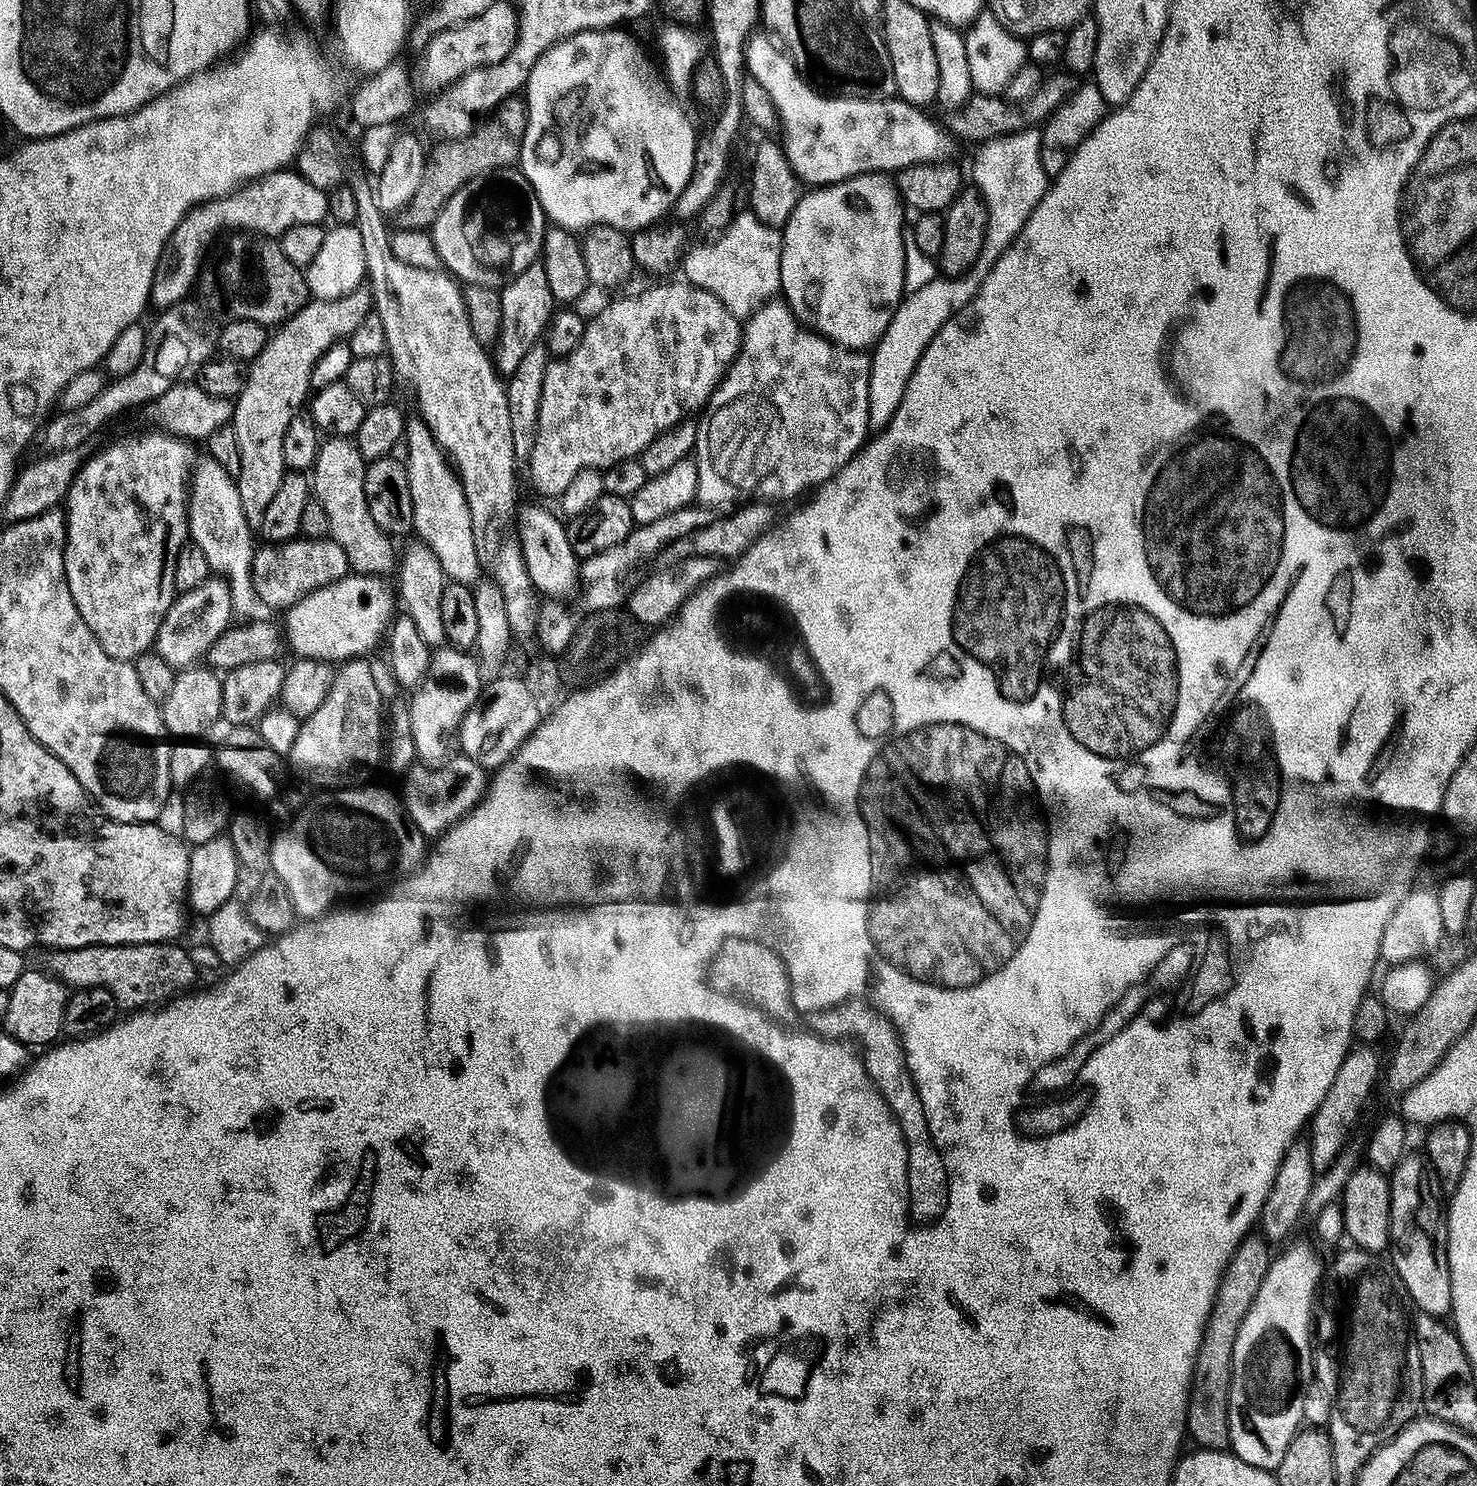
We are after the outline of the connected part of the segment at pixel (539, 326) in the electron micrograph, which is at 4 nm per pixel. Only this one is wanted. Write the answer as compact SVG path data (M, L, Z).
M543 263L526 264L519 270L521 272L505 288L499 289L502 298L502 326L494 345L494 367L501 374L511 374L518 370L518 362L522 362L522 358L526 358L526 350L533 348L545 335L554 315L550 281L546 279Z

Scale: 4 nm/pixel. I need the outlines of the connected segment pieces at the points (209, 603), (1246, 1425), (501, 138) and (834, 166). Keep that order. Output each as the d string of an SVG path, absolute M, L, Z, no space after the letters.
M213 563L202 574L199 584L181 591L160 623L154 652L172 669L195 665L199 661L196 659L205 657L212 643L230 626L231 620L228 619L232 616L232 592L228 584L233 582L234 576L230 569L220 564L223 563Z
M1291 1244L1268 1265L1258 1298L1254 1298L1254 1306L1250 1306L1250 1314L1246 1314L1238 1330L1228 1399L1231 1451L1250 1466L1269 1470L1278 1468L1284 1451L1300 1432L1304 1419L1303 1399L1314 1380L1314 1305L1322 1284L1322 1264L1320 1268L1320 1256L1310 1245Z
M509 98L495 109L494 115L484 125L473 127L472 133L457 140L441 139L436 149L431 149L422 174L422 183L418 186L414 198L399 213L399 223L406 228L417 230L431 229L438 214L450 202L450 198L461 188L479 176L488 172L497 172L499 168L511 168L519 161L522 138L526 134L528 106L523 99Z
M758 34L748 37L746 72L770 94L784 132L784 153L805 185L837 184L863 172L896 174L912 164L944 162L955 154L958 144L952 133L947 127L939 128L924 113L927 111L899 98L858 100L855 96L821 94L801 75L791 56L769 40Z

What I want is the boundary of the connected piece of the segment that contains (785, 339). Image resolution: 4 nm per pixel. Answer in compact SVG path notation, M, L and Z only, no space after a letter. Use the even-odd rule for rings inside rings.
M773 298L762 305L751 316L747 317L742 324L742 335L740 338L740 352L736 355L736 361L728 368L720 384L712 391L712 396L707 402L706 413L708 421L702 424L702 444L708 447L708 464L697 463L698 490L696 500L701 505L718 507L720 502L731 501L752 502L759 498L764 502L777 502L776 500L788 500L799 492L807 493L817 486L829 480L834 473L850 458L864 447L870 436L870 425L868 423L868 407L870 406L870 370L872 369L871 359L863 351L855 348L844 348L841 344L834 343L826 336L802 324L800 319L792 313L783 299Z

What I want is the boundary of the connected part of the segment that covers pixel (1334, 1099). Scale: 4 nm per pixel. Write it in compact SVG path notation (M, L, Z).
M1356 1046L1356 1047L1353 1047L1351 1051L1349 1051L1348 1057L1345 1058L1344 1061L1342 1062L1342 1066L1338 1066L1338 1075L1334 1077L1334 1083L1330 1086L1330 1090L1326 1090L1326 1098L1322 1098L1322 1106L1318 1106L1318 1110L1314 1113L1314 1115L1312 1115L1312 1119L1310 1121L1310 1132L1312 1128L1312 1137L1309 1137L1306 1143L1308 1143L1308 1145L1310 1146L1310 1160L1317 1174L1325 1173L1327 1169L1331 1166L1331 1164L1334 1163L1336 1159L1340 1158L1341 1153L1344 1152L1345 1149L1349 1147L1350 1141L1348 1141L1348 1139L1351 1138L1352 1131L1355 1130L1356 1123L1359 1122L1360 1115L1363 1114L1364 1107L1367 1106L1368 1099L1371 1098L1372 1091L1375 1090L1376 1084L1378 1088L1378 1081L1381 1079L1381 1076L1382 1076L1382 1060L1380 1064L1380 1056L1372 1048L1375 1048L1375 1047Z

